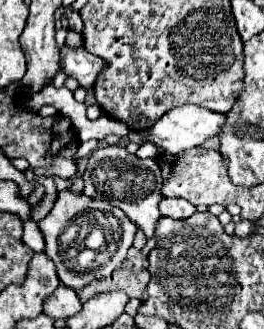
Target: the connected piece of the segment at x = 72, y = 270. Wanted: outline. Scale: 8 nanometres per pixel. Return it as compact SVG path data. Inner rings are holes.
M69 190L59 192L51 214L39 222L39 228L45 238L47 256L57 266L61 284L65 284L73 290L79 290L97 278L111 276L111 272L117 270L121 266L121 262L125 260L127 250L133 244L133 236L137 232L137 226L123 214L123 210L119 210L107 202L87 198L85 194L71 194ZM87 220L91 222L91 226L95 226L95 224L101 226L101 232L103 232L103 244L95 252L91 252L91 250L85 252L87 250L85 236L81 238L81 234L87 232L83 226L83 222L87 222Z

